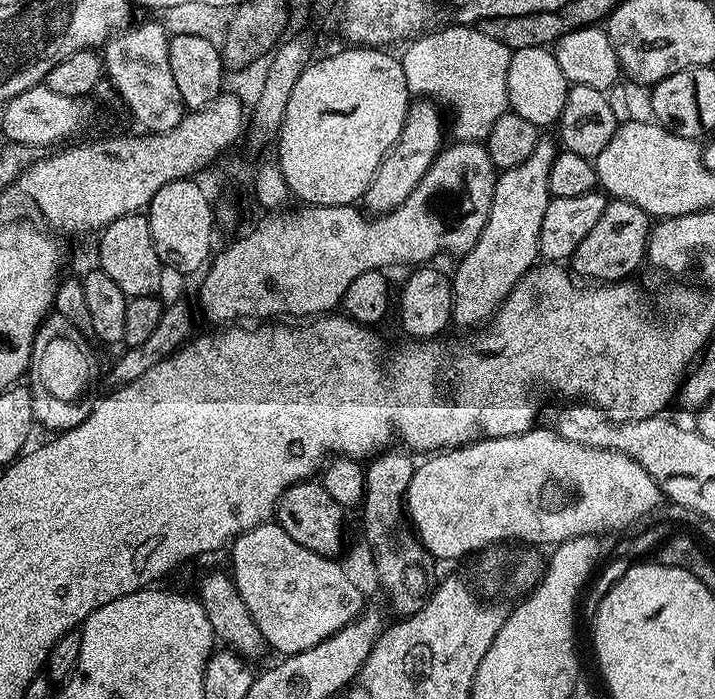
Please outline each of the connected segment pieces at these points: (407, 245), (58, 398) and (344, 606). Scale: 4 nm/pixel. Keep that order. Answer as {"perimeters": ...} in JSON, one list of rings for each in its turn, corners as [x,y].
{"perimeters":[[[[483,143],[450,144],[436,157],[430,170],[422,174],[422,182],[418,182],[418,186],[410,190],[410,196],[402,202],[402,206],[394,210],[368,215],[351,204],[314,204],[301,207],[301,212],[281,211],[279,214],[269,215],[272,216],[269,220],[262,221],[253,232],[234,241],[225,252],[217,251],[214,259],[207,265],[203,273],[204,281],[200,284],[200,308],[204,311],[205,318],[212,323],[209,325],[216,326],[221,322],[256,322],[261,318],[323,316],[341,307],[350,282],[354,282],[358,274],[389,270],[395,264],[420,266],[425,262],[435,261],[432,259],[439,252],[449,252],[453,258],[459,258],[470,251],[482,234],[482,226],[486,226],[498,172],[492,167],[488,149]]],[[[48,315],[40,324],[32,343],[32,363],[26,373],[26,386],[32,391],[32,419],[44,428],[53,428],[53,433],[59,434],[78,426],[88,416],[93,401],[88,400],[92,387],[96,384],[96,356],[88,345],[89,337],[74,326],[65,316]]],[[[280,524],[254,526],[254,530],[231,541],[231,548],[230,575],[238,586],[238,594],[242,594],[254,626],[262,630],[265,645],[280,652],[276,654],[281,657],[318,646],[318,642],[330,638],[330,634],[338,634],[342,626],[354,622],[365,611],[364,596],[339,564],[341,561],[298,546]]]]}

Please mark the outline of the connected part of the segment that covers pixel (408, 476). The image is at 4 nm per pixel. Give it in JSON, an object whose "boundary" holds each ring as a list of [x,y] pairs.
{"boundary":[[[384,450],[371,457],[364,468],[364,536],[372,551],[372,564],[376,567],[376,580],[381,590],[388,595],[393,610],[400,612],[396,614],[406,617],[422,607],[430,595],[428,579],[432,576],[434,560],[417,540],[406,519],[406,497],[416,464],[407,451],[392,451]]]}

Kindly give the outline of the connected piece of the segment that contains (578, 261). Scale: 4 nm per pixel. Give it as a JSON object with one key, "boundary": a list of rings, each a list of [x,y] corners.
{"boundary":[[[609,199],[602,216],[595,223],[570,257],[571,271],[577,277],[585,276],[588,282],[624,282],[641,263],[646,260],[650,217],[629,200]]]}

